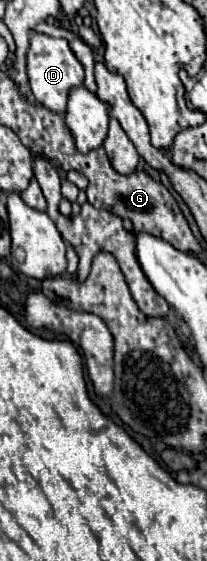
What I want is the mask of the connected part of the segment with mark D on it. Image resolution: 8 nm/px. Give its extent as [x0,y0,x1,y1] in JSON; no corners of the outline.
[28,33,84,113]

